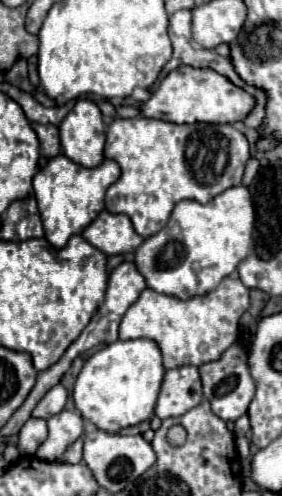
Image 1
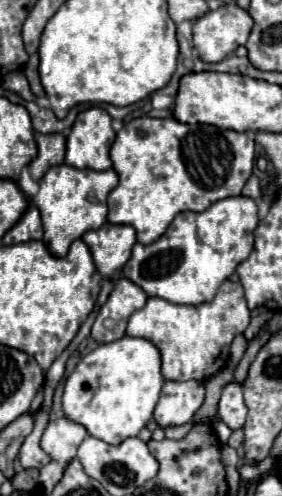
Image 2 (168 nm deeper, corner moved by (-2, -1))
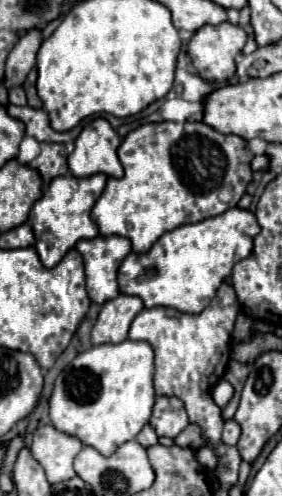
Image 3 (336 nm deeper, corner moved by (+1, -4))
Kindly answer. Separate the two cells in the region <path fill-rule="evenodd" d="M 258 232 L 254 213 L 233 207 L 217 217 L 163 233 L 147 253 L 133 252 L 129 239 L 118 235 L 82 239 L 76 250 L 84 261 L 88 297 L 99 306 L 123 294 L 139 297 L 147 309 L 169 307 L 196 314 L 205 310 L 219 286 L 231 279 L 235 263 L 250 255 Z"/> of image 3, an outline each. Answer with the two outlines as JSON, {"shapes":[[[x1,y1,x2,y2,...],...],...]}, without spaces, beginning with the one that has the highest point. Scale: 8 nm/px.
{"shapes":[[[233,207,217,217,180,225,159,237,147,253,132,251,117,274,120,294,143,300,144,308,169,307,181,313,201,313,215,297,219,286,231,279,235,263,246,259,260,232,257,218,249,210]],[[118,235,82,239,76,243,76,250,84,261,89,299,102,306,118,297,118,270,121,262,133,251,129,239]]]}

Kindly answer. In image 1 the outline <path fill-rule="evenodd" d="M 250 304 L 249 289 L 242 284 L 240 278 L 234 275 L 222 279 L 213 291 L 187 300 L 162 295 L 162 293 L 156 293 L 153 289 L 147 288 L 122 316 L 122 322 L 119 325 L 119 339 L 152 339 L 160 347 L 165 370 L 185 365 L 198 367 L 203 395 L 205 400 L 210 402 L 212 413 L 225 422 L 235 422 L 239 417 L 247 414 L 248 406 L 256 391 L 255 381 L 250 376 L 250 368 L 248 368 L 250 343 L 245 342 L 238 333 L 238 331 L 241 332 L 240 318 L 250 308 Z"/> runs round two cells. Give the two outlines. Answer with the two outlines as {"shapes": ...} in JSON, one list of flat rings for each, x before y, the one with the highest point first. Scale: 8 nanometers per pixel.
{"shapes":[[[234,275,222,279,213,291,187,300,147,288,122,316,119,339,152,339,160,347,165,370,185,365,199,368,220,359,241,337,240,318,250,304,249,289]],[[239,337,220,359,199,367,205,400,210,402,212,413,225,422,235,422,239,417,246,415,254,398,256,384,248,368,249,348,250,343]]]}

